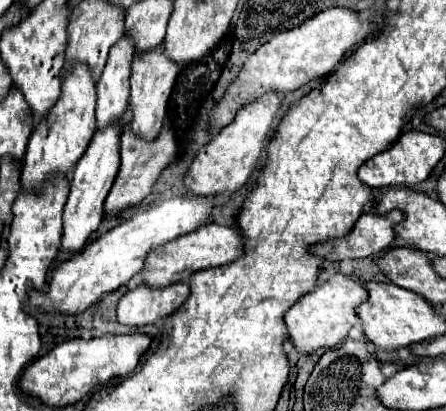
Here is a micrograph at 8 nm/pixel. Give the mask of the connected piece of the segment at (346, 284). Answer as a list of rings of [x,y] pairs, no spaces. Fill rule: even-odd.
[[[337,271],[333,277],[329,277],[323,285],[313,289],[311,293],[305,293],[303,299],[299,299],[287,313],[285,323],[289,329],[289,337],[299,353],[313,353],[319,347],[335,347],[343,339],[347,339],[347,333],[353,325],[357,325],[357,307],[365,303],[367,289],[359,283],[359,279],[349,273]]]

